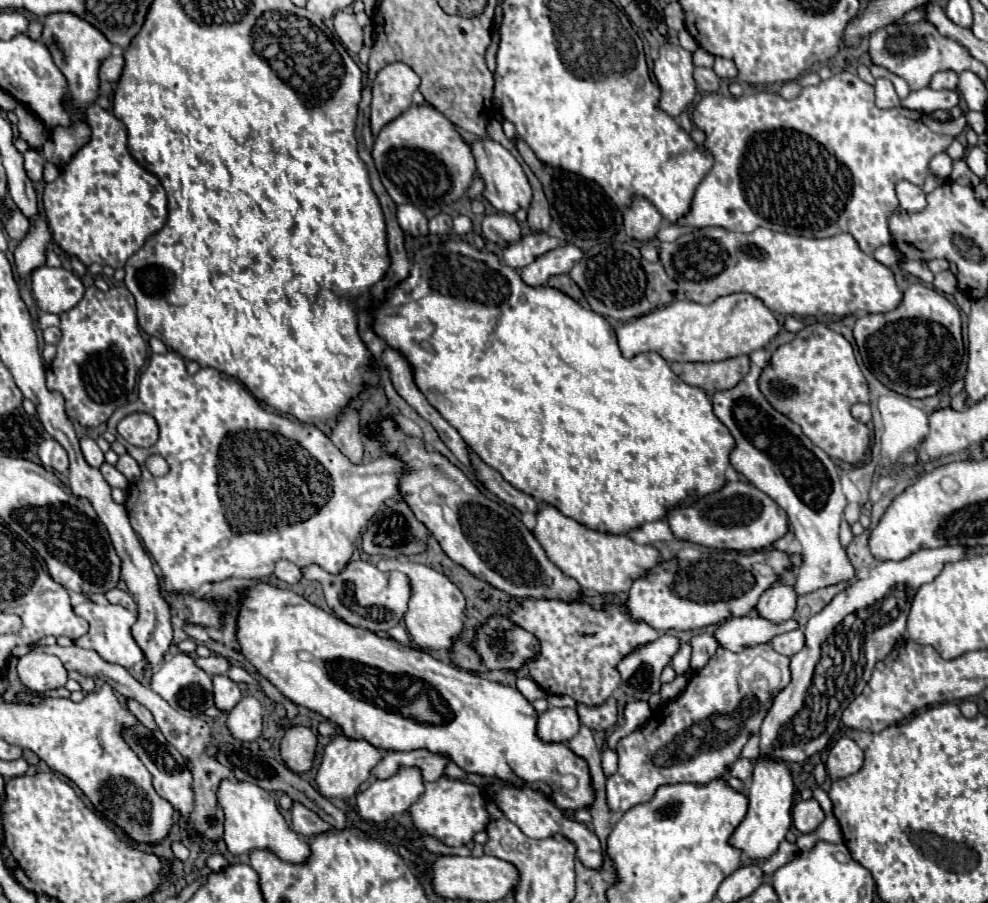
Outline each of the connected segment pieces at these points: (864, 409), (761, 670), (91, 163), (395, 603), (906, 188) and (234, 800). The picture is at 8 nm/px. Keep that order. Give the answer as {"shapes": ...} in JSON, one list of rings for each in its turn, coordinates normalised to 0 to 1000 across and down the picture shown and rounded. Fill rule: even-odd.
{"shapes":[[[[864,447],[864,450],[862,450],[862,461],[864,461],[866,465],[879,470],[879,467],[883,465],[883,461],[881,461],[881,450],[879,450],[879,447]]],[[[767,713],[753,722],[727,718],[717,735],[698,749],[694,764],[684,775],[668,782],[652,804],[644,806],[640,813],[626,822],[626,855],[613,866],[613,888],[617,899],[630,901],[644,890],[656,888],[662,882],[664,873],[672,868],[717,868],[719,864],[729,862],[735,850],[747,842],[749,831],[757,822],[757,817],[769,808],[769,802],[779,786],[783,771],[791,762],[796,762],[798,755],[800,729],[783,722],[779,713]]],[[[99,115],[89,120],[89,137],[93,142],[93,155],[81,164],[81,168],[67,182],[61,195],[47,204],[45,210],[45,233],[53,252],[53,266],[67,279],[69,283],[79,286],[85,295],[99,290],[103,295],[126,297],[128,288],[144,275],[146,266],[158,257],[162,257],[170,241],[170,221],[164,204],[152,190],[148,190],[130,168],[128,162],[128,140],[107,124]]],[[[354,622],[344,636],[336,638],[322,629],[320,625],[306,629],[306,638],[310,642],[324,645],[330,667],[336,673],[338,682],[348,687],[354,693],[370,695],[374,700],[391,700],[399,695],[407,684],[413,673],[413,662],[415,662],[415,645],[409,636],[405,633],[385,633],[379,625],[374,622]]],[[[913,199],[913,202],[907,204],[907,215],[909,215],[911,228],[921,237],[931,235],[933,230],[937,230],[937,217],[935,217],[931,206],[925,206],[925,204]]],[[[225,864],[223,875],[221,875],[221,886],[229,904],[227,932],[235,946],[247,946],[247,944],[265,939],[265,941],[273,941],[287,955],[310,957],[310,952],[314,950],[312,930],[308,926],[304,928],[302,921],[294,919],[289,906],[281,897],[281,890],[269,875],[251,866],[235,868],[231,864]]]]}

